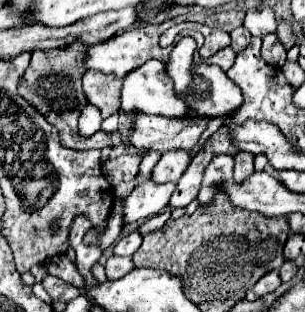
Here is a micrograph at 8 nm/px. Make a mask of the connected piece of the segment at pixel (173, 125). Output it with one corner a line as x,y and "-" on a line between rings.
139,112
127,128
127,134
129,142
139,150
191,150
207,124
209,120
205,118
191,122
185,118
163,118

